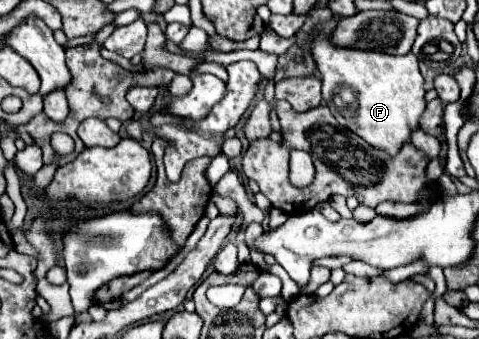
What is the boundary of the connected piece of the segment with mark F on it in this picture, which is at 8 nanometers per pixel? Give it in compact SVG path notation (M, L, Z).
M317 35L311 41L311 53L313 53L315 65L321 73L323 101L327 103L327 107L331 109L331 113L339 121L339 125L357 133L369 145L383 149L389 155L397 155L401 145L405 141L409 141L411 133L415 129L419 129L419 117L425 111L425 99L423 99L425 89L423 89L423 77L421 77L417 57L413 53L395 57L395 55L387 55L387 53L337 47L331 43L331 39L327 35Z

